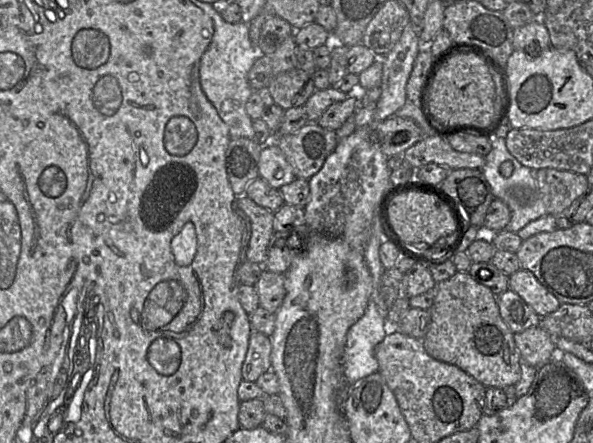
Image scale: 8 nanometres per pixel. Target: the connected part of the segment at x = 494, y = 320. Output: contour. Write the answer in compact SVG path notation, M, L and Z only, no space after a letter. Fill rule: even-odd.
M456 272L434 288L434 303L429 309L431 323L422 339L426 352L434 359L455 365L472 376L484 387L506 389L514 386L521 377L521 356L515 344L514 333L502 319L496 295L477 282L468 272Z

